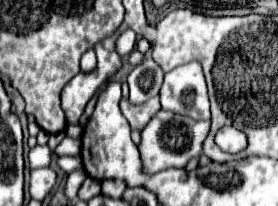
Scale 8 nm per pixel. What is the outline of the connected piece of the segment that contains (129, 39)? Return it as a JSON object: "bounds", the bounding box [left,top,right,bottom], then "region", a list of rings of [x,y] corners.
{"bounds":[117,30,137,56],"region":[[[125,30],[121,32],[121,36],[117,38],[117,54],[121,56],[129,56],[133,52],[137,42],[137,35],[133,30]]]}

